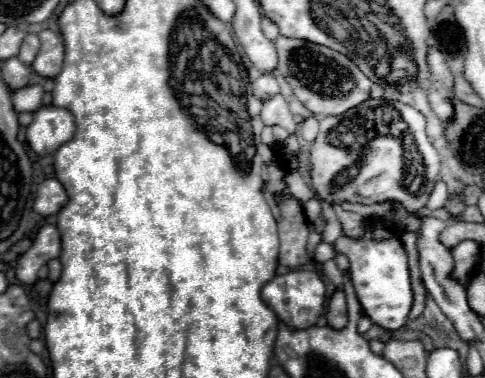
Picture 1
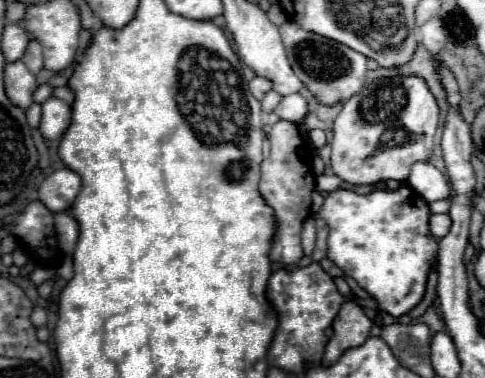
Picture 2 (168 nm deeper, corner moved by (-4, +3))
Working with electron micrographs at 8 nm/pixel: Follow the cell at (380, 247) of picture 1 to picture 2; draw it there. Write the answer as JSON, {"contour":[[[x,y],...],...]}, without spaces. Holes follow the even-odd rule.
{"contour":[[[404,183],[396,191],[376,189],[368,195],[336,189],[324,199],[324,205],[318,211],[318,217],[324,219],[328,225],[328,259],[334,261],[348,277],[356,279],[356,283],[362,289],[374,295],[382,311],[394,317],[400,317],[420,303],[426,291],[428,273],[436,265],[438,239],[430,233],[428,203],[412,187],[408,187],[408,183]]]}

